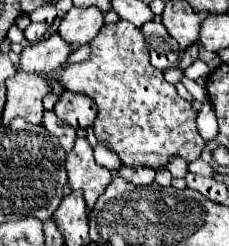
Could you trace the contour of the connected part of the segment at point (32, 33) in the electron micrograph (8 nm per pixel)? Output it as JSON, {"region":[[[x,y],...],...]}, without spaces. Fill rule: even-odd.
{"region":[[[31,23],[25,29],[25,37],[27,37],[29,43],[37,43],[37,41],[41,41],[45,37],[47,29],[49,29],[49,25],[45,25],[45,23]]]}

